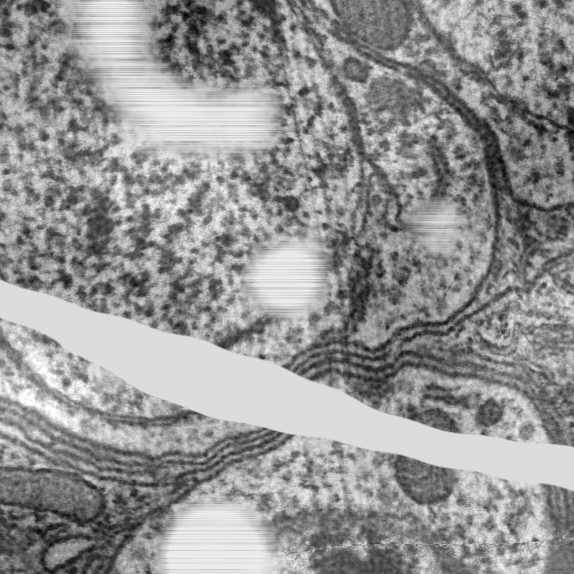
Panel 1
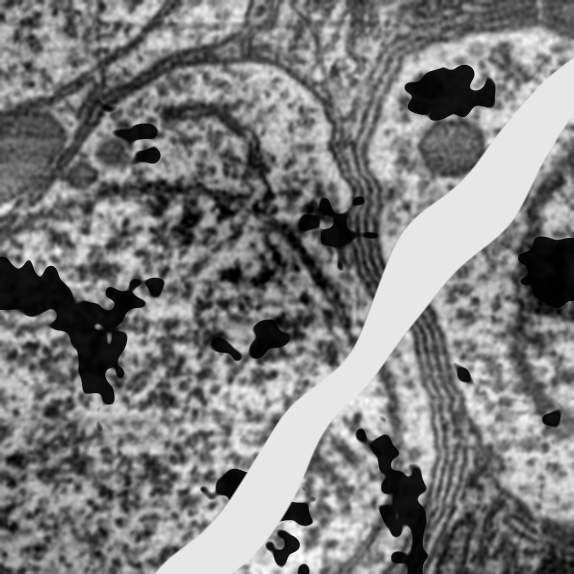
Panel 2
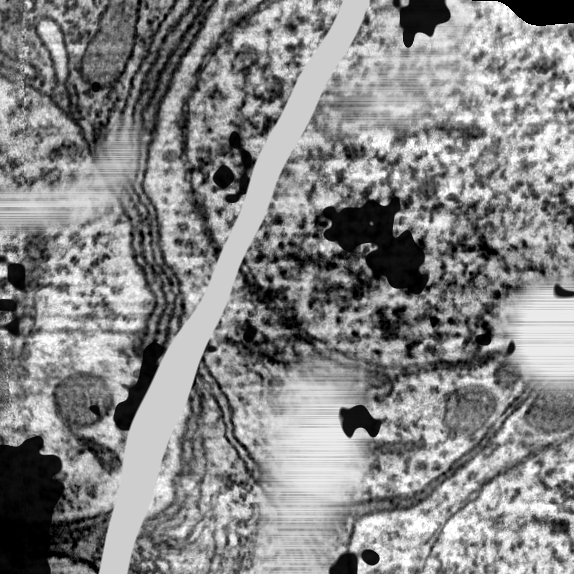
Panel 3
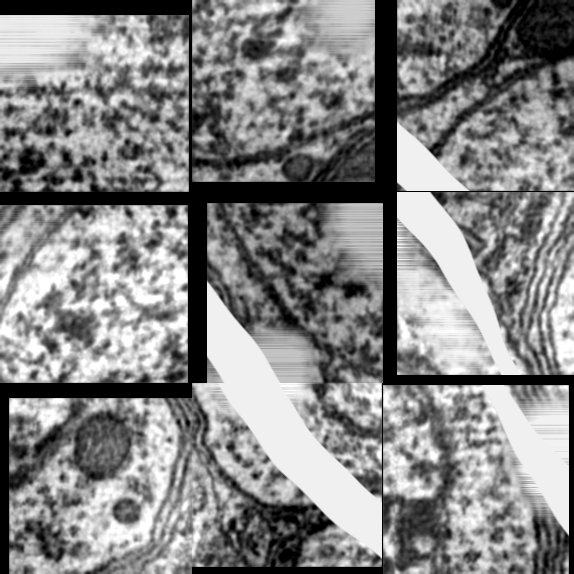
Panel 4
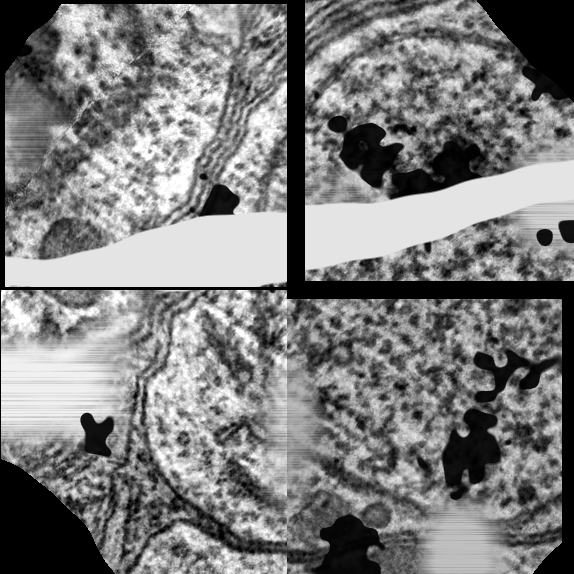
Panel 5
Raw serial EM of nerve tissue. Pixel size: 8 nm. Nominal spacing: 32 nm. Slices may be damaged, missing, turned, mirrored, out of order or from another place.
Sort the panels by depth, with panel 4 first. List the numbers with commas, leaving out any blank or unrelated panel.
4, 2, 1, 5, 3

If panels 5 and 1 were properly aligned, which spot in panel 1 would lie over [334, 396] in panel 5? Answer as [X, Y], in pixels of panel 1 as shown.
[306, 166]

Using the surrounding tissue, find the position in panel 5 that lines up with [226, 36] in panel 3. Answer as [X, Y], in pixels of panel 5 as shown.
[425, 36]

